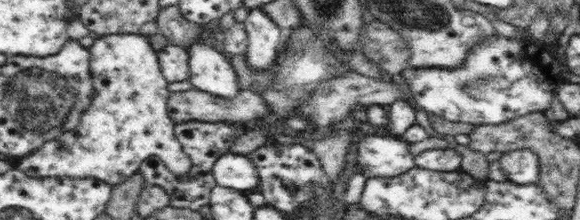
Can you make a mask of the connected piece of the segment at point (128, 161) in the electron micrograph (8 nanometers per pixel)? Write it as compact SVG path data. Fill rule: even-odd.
M138 33L102 35L94 40L88 51L91 52L91 82L94 85L94 96L91 105L80 118L77 128L63 133L54 141L44 142L40 150L21 158L17 169L24 174L40 178L71 176L72 178L95 178L118 186L125 179L139 171L139 166L148 157L156 155L167 166L167 170L181 179L192 176L193 162L182 150L181 141L175 134L175 123L166 112L166 100L169 82L164 78L159 65L159 56L152 48L148 38Z

